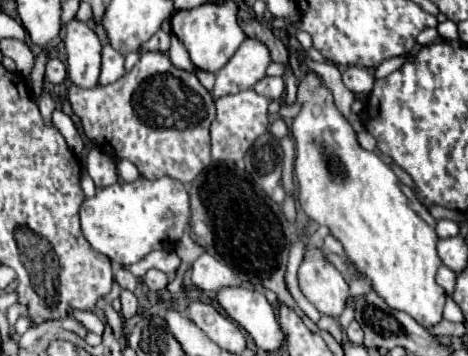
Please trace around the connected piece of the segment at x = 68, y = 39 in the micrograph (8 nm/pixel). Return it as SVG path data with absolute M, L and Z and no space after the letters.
M72 18L64 26L64 48L68 62L68 76L80 88L98 86L100 74L100 38L98 34L78 18Z

